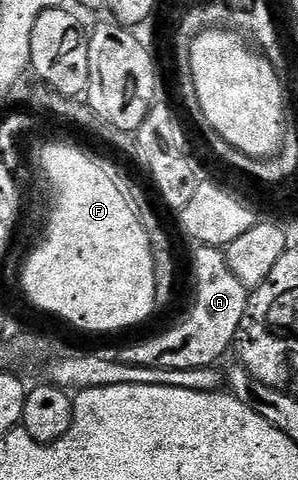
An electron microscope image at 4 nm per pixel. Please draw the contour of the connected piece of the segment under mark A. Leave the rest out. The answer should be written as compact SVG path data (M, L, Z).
M200 244L191 256L191 272L195 275L195 305L191 313L180 322L176 328L163 332L160 336L151 336L140 344L127 344L117 353L121 363L139 367L163 367L165 370L193 370L194 368L209 368L218 365L219 359L226 352L232 351L235 335L241 326L241 318L245 318L249 289L237 279L237 274L229 270L229 262L224 249L214 248L208 244Z

